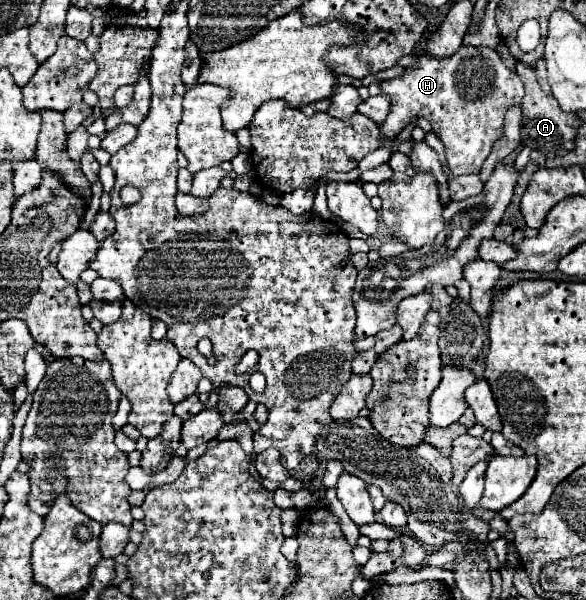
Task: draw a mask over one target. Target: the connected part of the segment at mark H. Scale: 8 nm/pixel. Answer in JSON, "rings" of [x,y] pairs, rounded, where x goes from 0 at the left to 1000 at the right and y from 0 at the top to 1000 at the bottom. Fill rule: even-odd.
{"rings":[[[787,75],[770,95],[746,98],[708,82],[712,102],[688,125],[650,135],[650,155],[667,165],[667,182],[650,215],[650,242],[623,258],[616,285],[647,278],[664,268],[667,235],[698,208],[698,202],[725,195],[735,202],[739,222],[753,232],[763,255],[770,292],[817,288],[838,245],[858,228],[862,188],[892,165],[892,138],[879,118],[865,115],[852,88],[838,78]]]}

